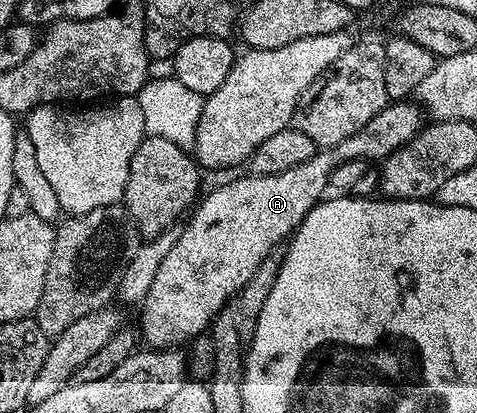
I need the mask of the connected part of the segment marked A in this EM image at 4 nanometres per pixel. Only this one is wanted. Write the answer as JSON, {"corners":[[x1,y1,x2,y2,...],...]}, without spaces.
{"corners":[[408,100,389,103,372,122,352,134,352,138,315,151,314,156,300,162,300,166,280,170,275,176,245,174,239,180,220,185,207,196,205,193,193,209,194,217,192,212,185,221,186,229,178,232,176,246,172,246,164,262,160,262,160,270,156,270,156,278,152,278,152,286,141,302,142,336,146,344,151,349,173,349,201,337,218,312,237,297,244,282,256,274,256,266,260,266,271,250,279,247,327,195,330,172,346,160,384,160,422,130,422,116,417,103]]}

